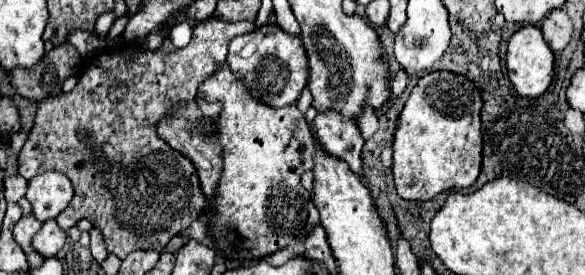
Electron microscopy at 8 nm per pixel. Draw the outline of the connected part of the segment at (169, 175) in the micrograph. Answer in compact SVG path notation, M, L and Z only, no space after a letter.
M210 17L192 29L192 41L182 49L174 47L170 37L166 37L154 51L144 49L138 43L124 43L122 47L104 49L94 59L86 59L82 63L80 79L68 95L48 97L46 101L38 103L34 125L18 155L18 173L24 179L36 177L48 169L58 169L68 175L74 187L74 197L56 217L64 231L74 227L78 219L86 217L92 221L92 225L102 229L108 251L124 259L128 253L138 249L162 251L174 235L184 231L194 219L200 217L204 195L198 185L196 169L184 155L180 157L180 153L170 149L170 145L158 137L156 127L176 103L192 101L198 95L198 85L202 85L206 77L212 77L226 61L228 41L250 31L254 31L254 23L250 21L226 23Z

